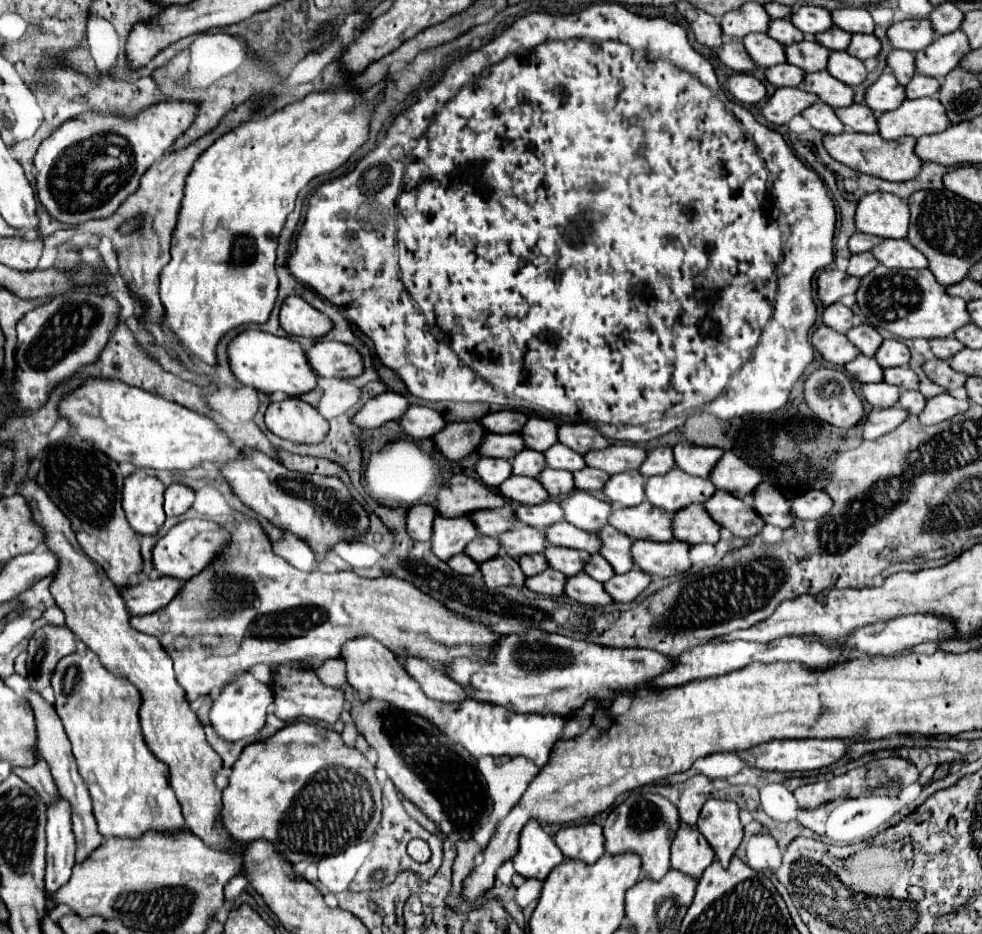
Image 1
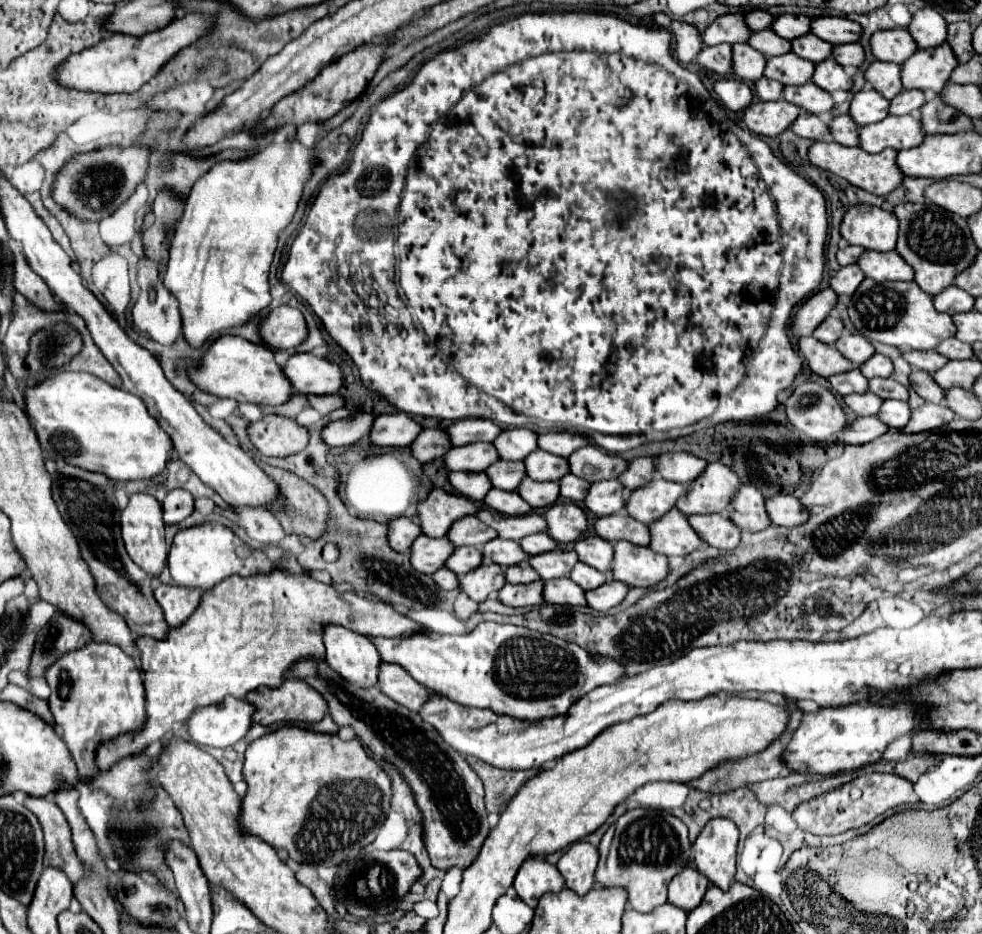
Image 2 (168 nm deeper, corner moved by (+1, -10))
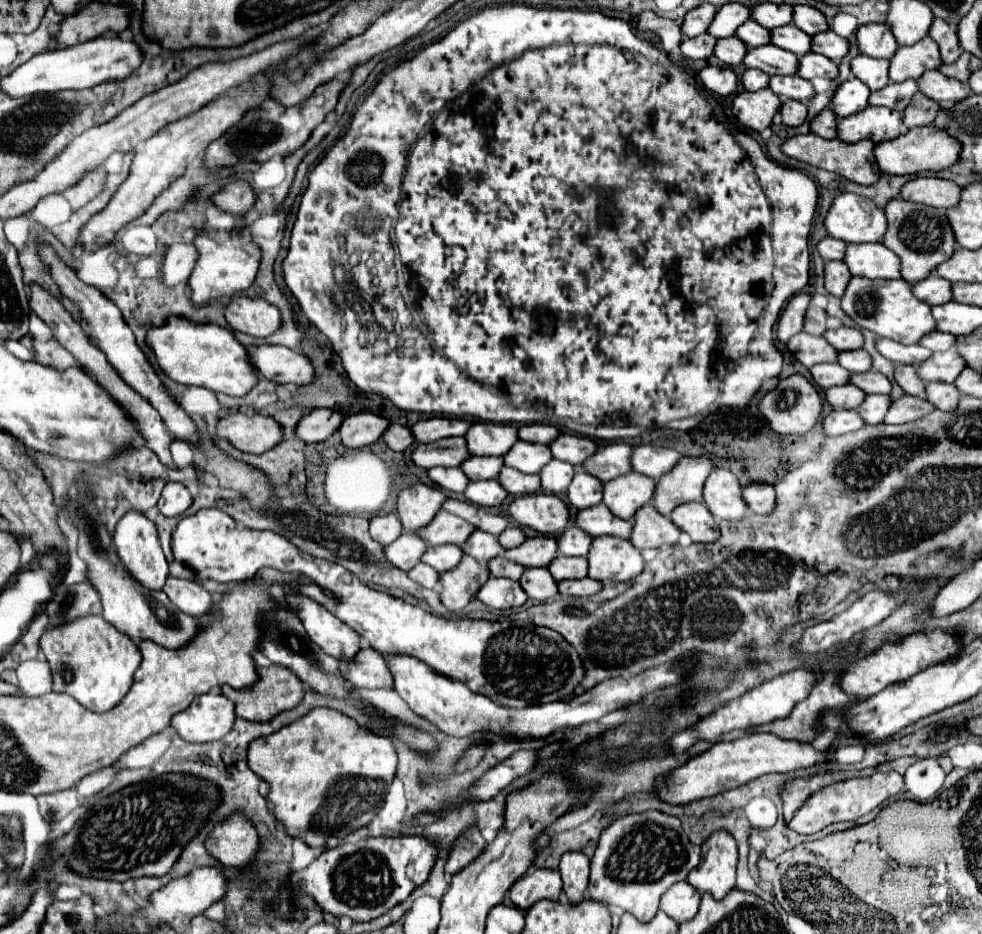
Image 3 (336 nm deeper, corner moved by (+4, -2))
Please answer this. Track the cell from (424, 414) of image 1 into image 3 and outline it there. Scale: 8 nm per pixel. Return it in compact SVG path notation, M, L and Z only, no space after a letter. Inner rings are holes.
M363 411L363 413L347 415L343 425L339 427L339 433L345 447L359 449L379 441L383 437L383 431L387 431L389 425L391 425L389 419L375 415L371 411Z

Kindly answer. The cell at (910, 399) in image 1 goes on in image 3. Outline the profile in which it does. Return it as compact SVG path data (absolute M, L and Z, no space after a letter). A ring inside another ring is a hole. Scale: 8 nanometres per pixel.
M867 395L859 407L859 415L869 425L883 423L883 415L887 415L887 407L891 407L889 395Z

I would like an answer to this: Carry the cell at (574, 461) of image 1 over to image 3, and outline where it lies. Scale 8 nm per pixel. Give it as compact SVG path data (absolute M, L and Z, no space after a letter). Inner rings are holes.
M517 441L511 451L503 457L505 463L521 473L539 473L551 459L551 449L541 443L529 443L529 441Z

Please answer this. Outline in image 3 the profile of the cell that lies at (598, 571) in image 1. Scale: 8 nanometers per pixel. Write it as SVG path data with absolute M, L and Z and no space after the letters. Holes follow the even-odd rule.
M559 555L559 559L553 559L549 571L559 581L563 581L563 579L583 579L583 577L587 577L587 559Z

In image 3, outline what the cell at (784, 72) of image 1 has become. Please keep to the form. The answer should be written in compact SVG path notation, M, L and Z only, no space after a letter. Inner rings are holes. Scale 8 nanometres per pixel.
M747 69L747 71L743 73L741 83L743 83L743 87L745 87L747 91L761 91L761 89L767 87L767 83L769 83L769 75L763 73L763 71Z

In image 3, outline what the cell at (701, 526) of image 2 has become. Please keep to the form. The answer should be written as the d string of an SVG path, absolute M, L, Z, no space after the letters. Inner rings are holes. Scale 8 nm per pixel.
M685 503L679 505L669 515L685 533L691 535L693 541L699 543L713 543L719 539L719 525L715 523L713 515L707 511L703 503Z

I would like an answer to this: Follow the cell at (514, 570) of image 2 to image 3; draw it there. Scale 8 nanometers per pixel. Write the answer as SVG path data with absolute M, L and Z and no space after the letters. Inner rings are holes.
M495 557L489 561L489 571L493 577L509 577L509 579L519 579L523 575L525 567L519 567L519 563L511 563L505 557Z

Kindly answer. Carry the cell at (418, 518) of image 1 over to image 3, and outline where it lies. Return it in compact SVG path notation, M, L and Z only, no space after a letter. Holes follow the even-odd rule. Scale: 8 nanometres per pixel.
M395 513L377 515L369 523L369 533L381 545L389 545L403 533L403 525L399 523L399 517Z

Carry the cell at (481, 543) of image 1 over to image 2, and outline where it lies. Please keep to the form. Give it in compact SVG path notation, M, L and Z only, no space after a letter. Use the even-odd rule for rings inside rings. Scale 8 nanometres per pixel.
M458 547L446 559L446 567L452 573L456 573L458 577L462 577L468 571L472 571L474 567L478 567L478 563L482 563L482 551L474 549L474 547Z

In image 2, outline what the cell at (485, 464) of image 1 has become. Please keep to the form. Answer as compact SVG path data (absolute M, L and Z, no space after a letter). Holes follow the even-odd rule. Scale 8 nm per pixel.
M448 473L450 485L472 501L482 501L486 497L486 491L490 491L490 481L484 473Z

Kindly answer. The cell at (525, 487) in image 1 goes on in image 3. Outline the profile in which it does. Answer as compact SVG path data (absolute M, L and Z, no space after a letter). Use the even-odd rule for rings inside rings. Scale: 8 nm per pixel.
M475 481L469 483L467 491L463 493L471 503L483 505L483 507L495 507L501 505L507 499L507 491L503 491L499 481Z

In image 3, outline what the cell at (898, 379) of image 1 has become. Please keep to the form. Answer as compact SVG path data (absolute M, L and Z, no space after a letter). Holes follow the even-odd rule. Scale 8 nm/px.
M867 371L867 373L853 373L851 383L857 385L865 393L891 393L891 381L879 373L879 371Z

